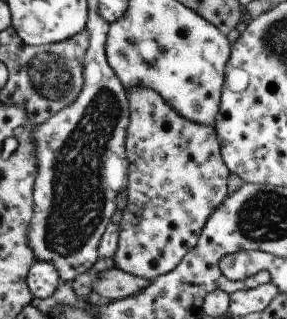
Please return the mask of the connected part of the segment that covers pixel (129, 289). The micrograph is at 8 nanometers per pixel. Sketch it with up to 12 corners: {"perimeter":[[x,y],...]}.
{"perimeter":[[117,267],[101,273],[93,291],[115,302],[146,289],[145,277]]}

